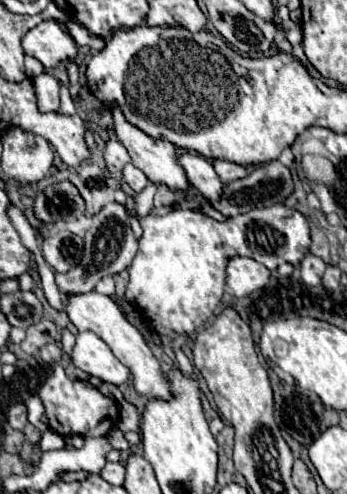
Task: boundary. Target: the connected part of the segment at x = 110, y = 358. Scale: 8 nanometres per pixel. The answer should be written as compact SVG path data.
M93 331L77 333L77 341L71 353L75 367L87 371L93 377L111 385L121 385L129 379L129 369L111 353L107 343Z

